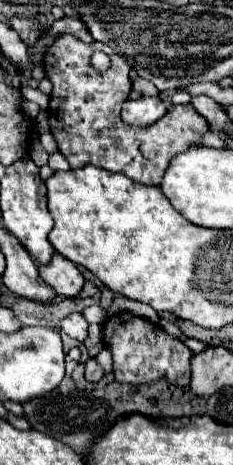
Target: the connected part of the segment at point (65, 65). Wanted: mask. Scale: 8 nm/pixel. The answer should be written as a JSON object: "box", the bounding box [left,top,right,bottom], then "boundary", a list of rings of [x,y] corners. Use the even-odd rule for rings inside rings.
{"box":[42,35,208,185],"boundary":[[[60,35],[44,53],[42,67],[52,83],[48,109],[50,129],[58,141],[60,153],[66,157],[72,169],[96,165],[108,171],[124,173],[136,183],[160,185],[164,167],[168,167],[172,155],[178,155],[192,145],[200,145],[200,135],[208,131],[206,119],[196,113],[192,105],[176,105],[164,115],[164,119],[148,127],[124,125],[120,111],[126,95],[132,89],[128,79],[130,67],[104,43],[86,45],[74,35]],[[96,49],[106,51],[112,59],[112,65],[106,73],[96,73],[90,65],[90,57]]]}

